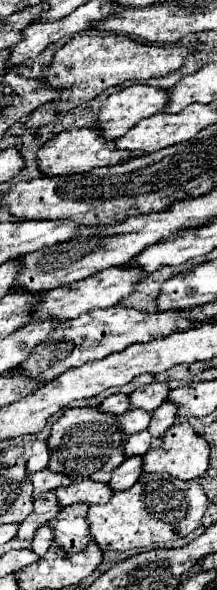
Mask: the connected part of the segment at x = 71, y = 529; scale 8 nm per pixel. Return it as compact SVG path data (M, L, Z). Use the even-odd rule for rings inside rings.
M71 504L61 508L61 512L49 522L55 530L55 542L67 552L85 550L91 540L89 522L87 522L87 504Z

